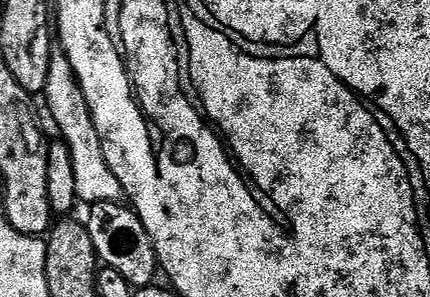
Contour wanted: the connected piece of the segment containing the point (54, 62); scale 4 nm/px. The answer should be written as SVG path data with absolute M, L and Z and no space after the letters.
M53 48L50 55L50 71L46 75L46 87L42 94L48 100L48 109L52 112L52 121L56 124L59 136L70 153L70 163L74 165L74 191L85 206L98 203L123 202L125 200L122 183L110 171L106 157L102 151L102 143L98 139L98 131L92 122L92 112L86 103L84 93L80 89L78 79L70 67L70 61L63 49Z

